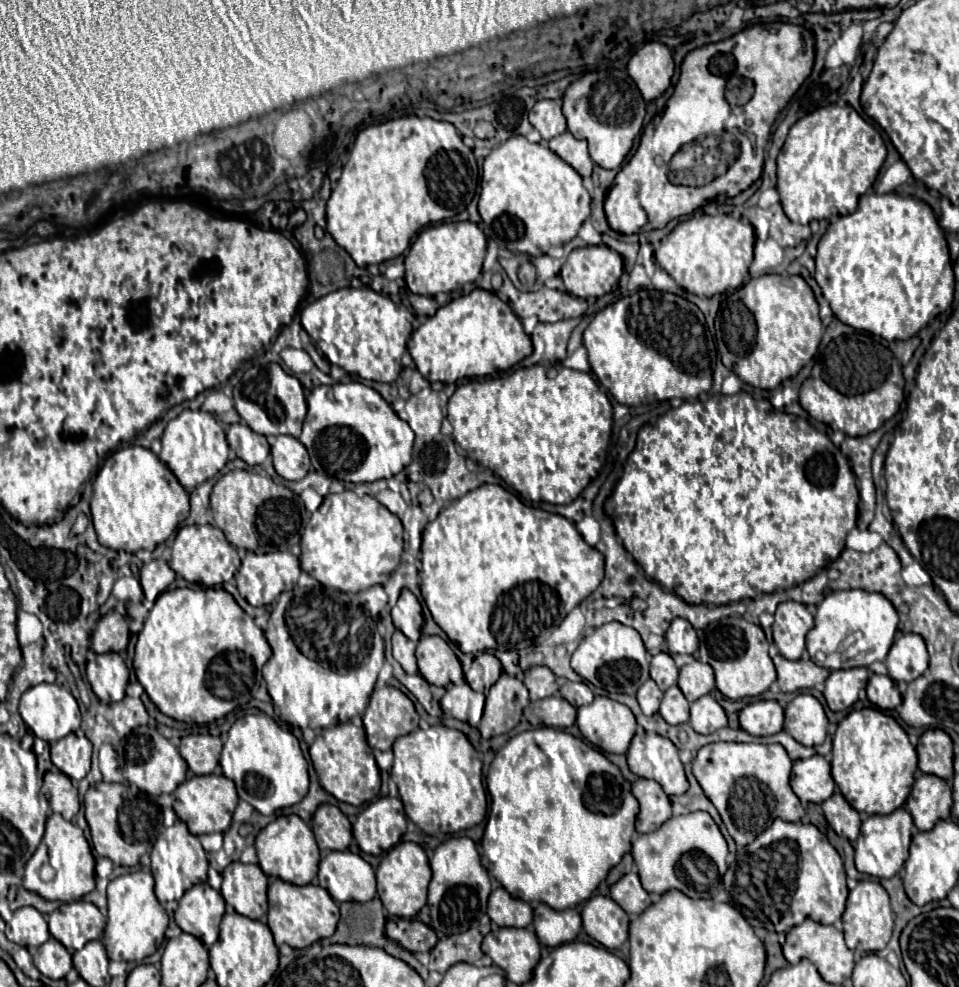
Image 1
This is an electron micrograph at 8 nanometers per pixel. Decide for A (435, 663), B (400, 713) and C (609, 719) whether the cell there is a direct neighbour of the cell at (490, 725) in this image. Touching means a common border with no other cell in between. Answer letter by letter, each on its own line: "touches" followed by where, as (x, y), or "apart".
A: apart
B: apart
C: apart

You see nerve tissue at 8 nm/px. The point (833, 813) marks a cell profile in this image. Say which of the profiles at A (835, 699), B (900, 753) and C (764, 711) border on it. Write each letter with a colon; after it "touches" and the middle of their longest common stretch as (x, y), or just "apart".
A: apart
B: touches (847, 802)
C: apart

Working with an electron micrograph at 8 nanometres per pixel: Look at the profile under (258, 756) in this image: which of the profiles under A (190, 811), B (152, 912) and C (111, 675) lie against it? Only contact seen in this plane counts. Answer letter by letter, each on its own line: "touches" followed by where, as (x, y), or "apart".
A: touches (232, 782)
B: apart
C: apart

